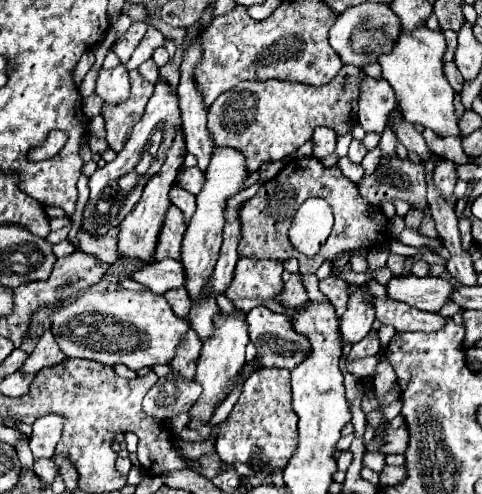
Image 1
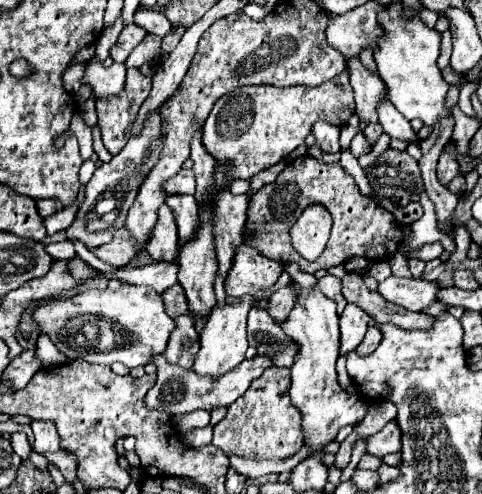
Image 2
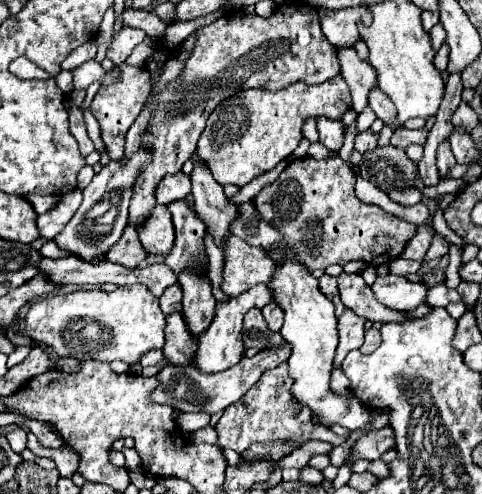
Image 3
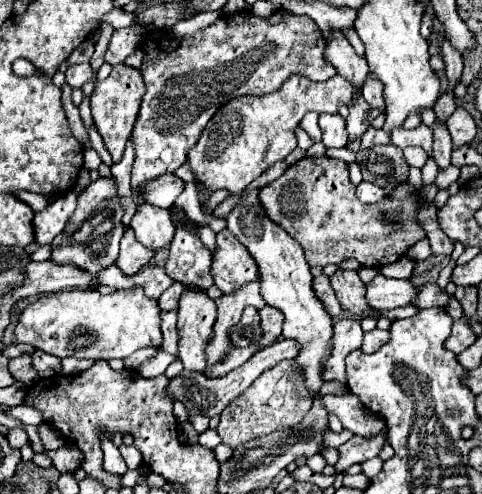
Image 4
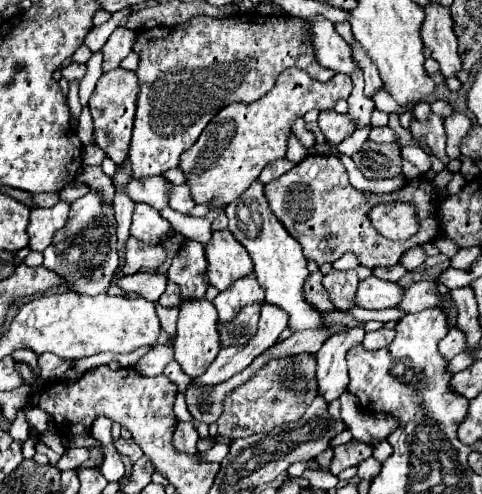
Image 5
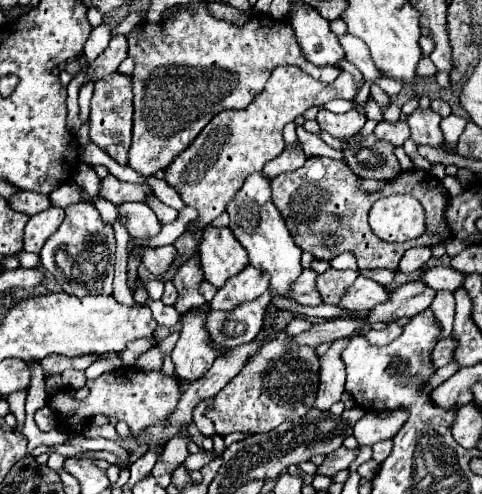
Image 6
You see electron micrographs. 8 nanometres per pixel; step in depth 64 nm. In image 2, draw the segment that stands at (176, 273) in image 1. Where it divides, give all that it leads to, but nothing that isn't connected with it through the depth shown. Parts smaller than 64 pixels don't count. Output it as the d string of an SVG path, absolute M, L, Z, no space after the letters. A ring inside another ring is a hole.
M154 262L142 268L118 268L118 280L130 284L144 284L162 294L166 288L178 284L178 264L176 262Z

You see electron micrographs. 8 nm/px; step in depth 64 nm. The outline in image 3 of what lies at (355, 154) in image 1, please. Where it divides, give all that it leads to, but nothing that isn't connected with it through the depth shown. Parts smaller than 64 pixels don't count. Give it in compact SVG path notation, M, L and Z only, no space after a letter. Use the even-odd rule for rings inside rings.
M360 132L354 140L354 150L364 154L364 152L370 152L372 148L376 148L376 140L378 140L378 134L372 134L372 132Z

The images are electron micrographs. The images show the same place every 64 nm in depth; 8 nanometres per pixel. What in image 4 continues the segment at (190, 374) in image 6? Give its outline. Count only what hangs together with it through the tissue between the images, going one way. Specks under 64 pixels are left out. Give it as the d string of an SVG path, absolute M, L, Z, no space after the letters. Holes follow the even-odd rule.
M184 286L180 308L178 308L178 330L180 330L180 362L186 370L204 372L206 356L204 346L212 336L216 320L216 304L206 290Z

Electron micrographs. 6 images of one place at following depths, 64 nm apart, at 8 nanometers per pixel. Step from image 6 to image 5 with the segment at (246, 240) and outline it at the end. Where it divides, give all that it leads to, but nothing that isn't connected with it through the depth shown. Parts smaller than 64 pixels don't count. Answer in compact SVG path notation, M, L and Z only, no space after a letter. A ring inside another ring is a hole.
M258 180L252 182L252 186L246 192L242 192L232 204L228 204L226 216L230 218L228 230L248 250L254 262L254 272L260 286L266 292L266 302L282 308L288 314L288 328L292 330L292 334L326 328L322 320L324 314L316 306L308 304L308 300L304 300L304 282L310 276L310 272L302 248L268 208L268 202L264 198L264 186Z

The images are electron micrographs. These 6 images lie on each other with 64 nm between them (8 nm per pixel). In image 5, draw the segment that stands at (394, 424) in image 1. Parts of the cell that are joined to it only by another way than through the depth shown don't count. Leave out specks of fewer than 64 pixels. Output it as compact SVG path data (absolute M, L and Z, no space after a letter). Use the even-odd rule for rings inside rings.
M352 440L344 446L334 448L334 460L330 464L332 474L340 474L348 466L358 466L362 460L370 458L374 452L374 444L364 444L358 440Z

